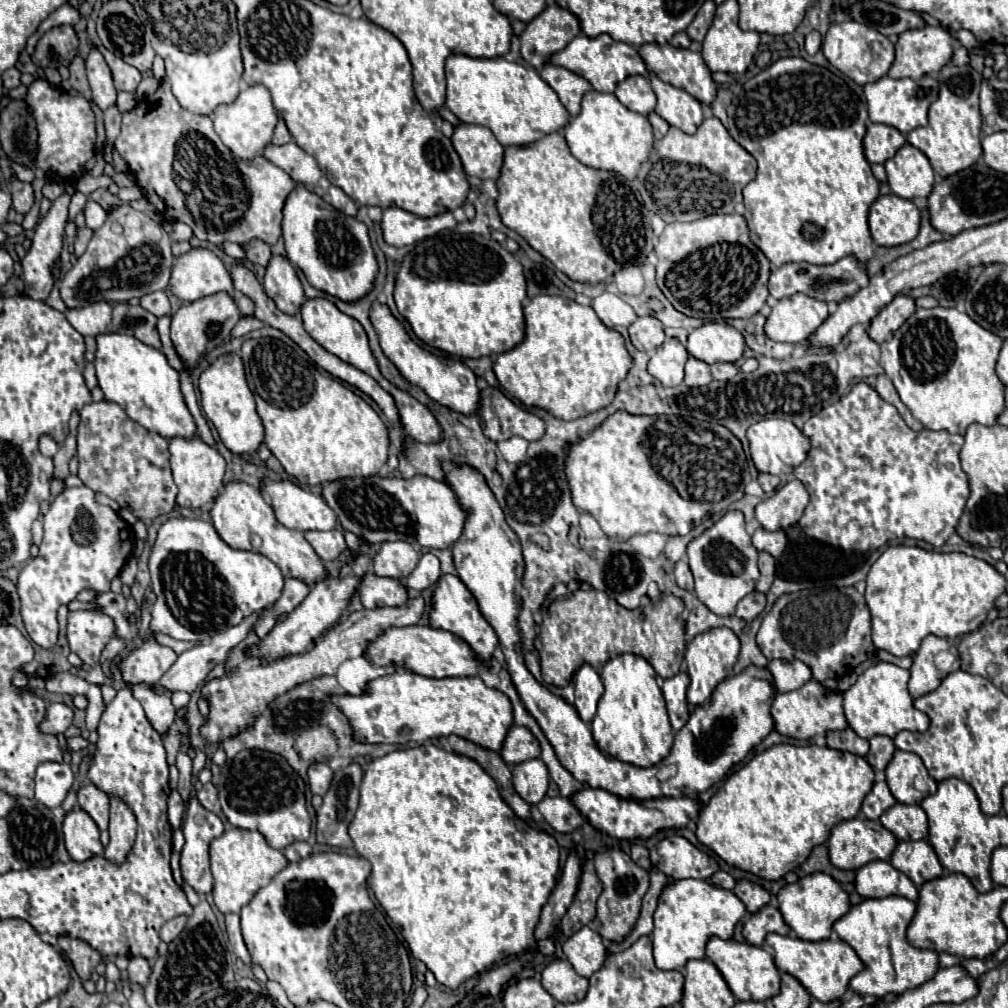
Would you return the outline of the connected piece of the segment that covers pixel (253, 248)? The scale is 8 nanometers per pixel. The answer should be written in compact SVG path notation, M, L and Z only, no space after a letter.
M253 240L253 242L247 242L245 244L245 256L247 260L251 260L253 264L261 264L261 266L267 266L269 260L271 260L271 250L269 250L269 244L261 242L261 240Z

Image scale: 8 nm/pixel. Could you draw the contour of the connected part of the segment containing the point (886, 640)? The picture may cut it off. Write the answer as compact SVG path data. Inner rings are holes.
M889 546L867 574L865 602L871 612L873 644L875 648L887 650L893 656L901 658L915 654L927 634L949 640L961 634L969 634L985 622L987 612L995 606L995 600L1005 592L1005 588L1007 580L985 560L961 552L933 552L919 546Z

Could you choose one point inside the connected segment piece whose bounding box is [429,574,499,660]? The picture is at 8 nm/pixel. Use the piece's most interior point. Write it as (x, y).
(453, 608)

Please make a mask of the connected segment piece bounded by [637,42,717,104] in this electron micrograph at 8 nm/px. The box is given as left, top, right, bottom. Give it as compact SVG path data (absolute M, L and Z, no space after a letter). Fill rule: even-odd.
M641 44L637 46L637 54L641 54L645 66L647 66L647 72L649 74L655 74L657 78L661 78L663 82L667 84L673 84L677 88L683 88L687 90L689 94L693 94L701 104L709 104L713 98L715 98L715 92L717 92L717 86L715 82L711 80L711 72L709 68L705 66L703 62L703 56L699 52L691 52L689 48L673 48L669 44Z

